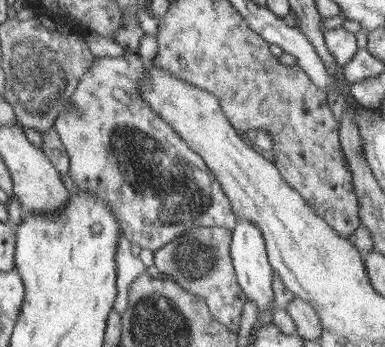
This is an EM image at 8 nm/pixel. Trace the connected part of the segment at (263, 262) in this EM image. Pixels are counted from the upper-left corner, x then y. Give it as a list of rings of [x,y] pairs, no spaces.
[[[238,219],[238,224],[233,233],[233,243],[230,245],[230,253],[233,256],[234,269],[237,271],[238,284],[242,286],[249,301],[254,301],[257,304],[259,314],[269,314],[270,317],[273,311],[277,309],[273,301],[273,269],[267,261],[267,254],[265,253],[265,237],[259,231],[259,227],[247,219]]]

